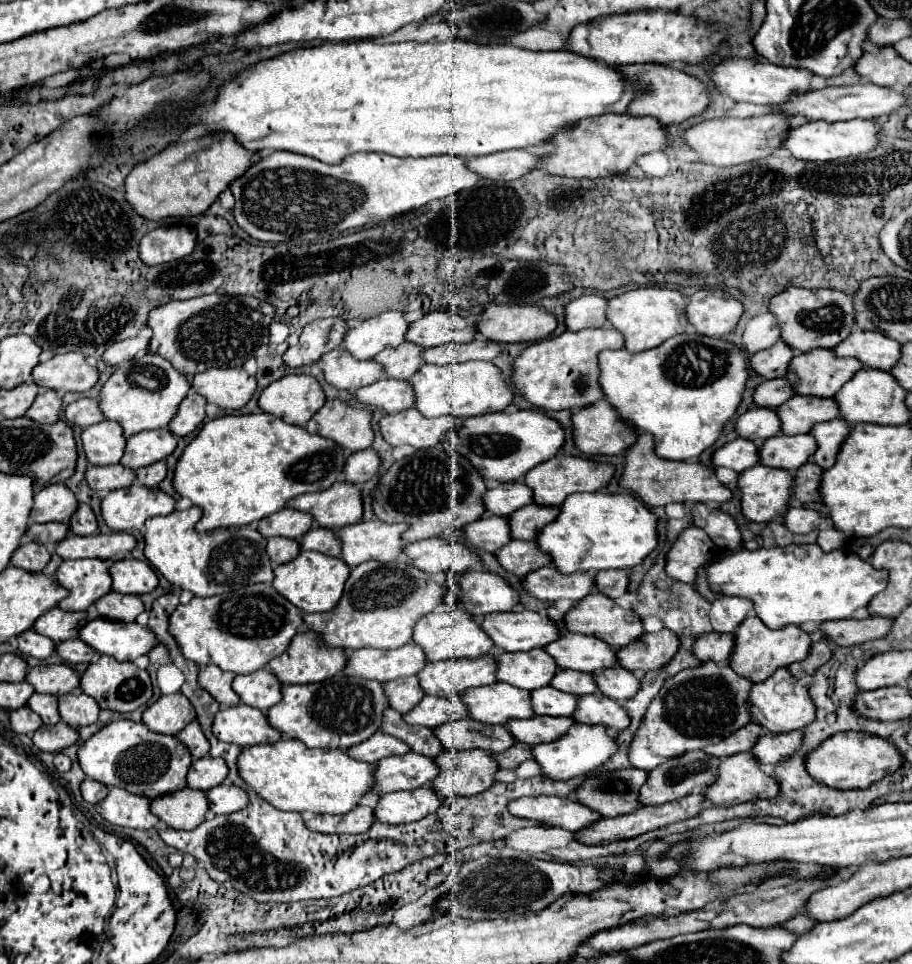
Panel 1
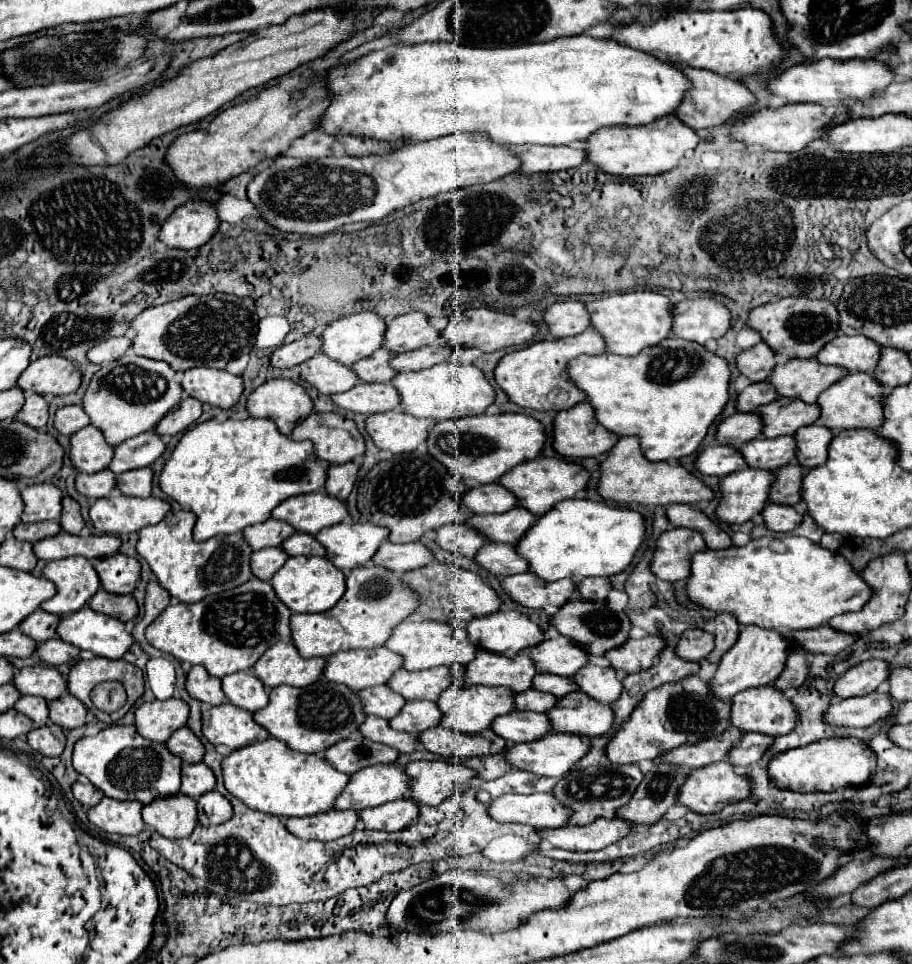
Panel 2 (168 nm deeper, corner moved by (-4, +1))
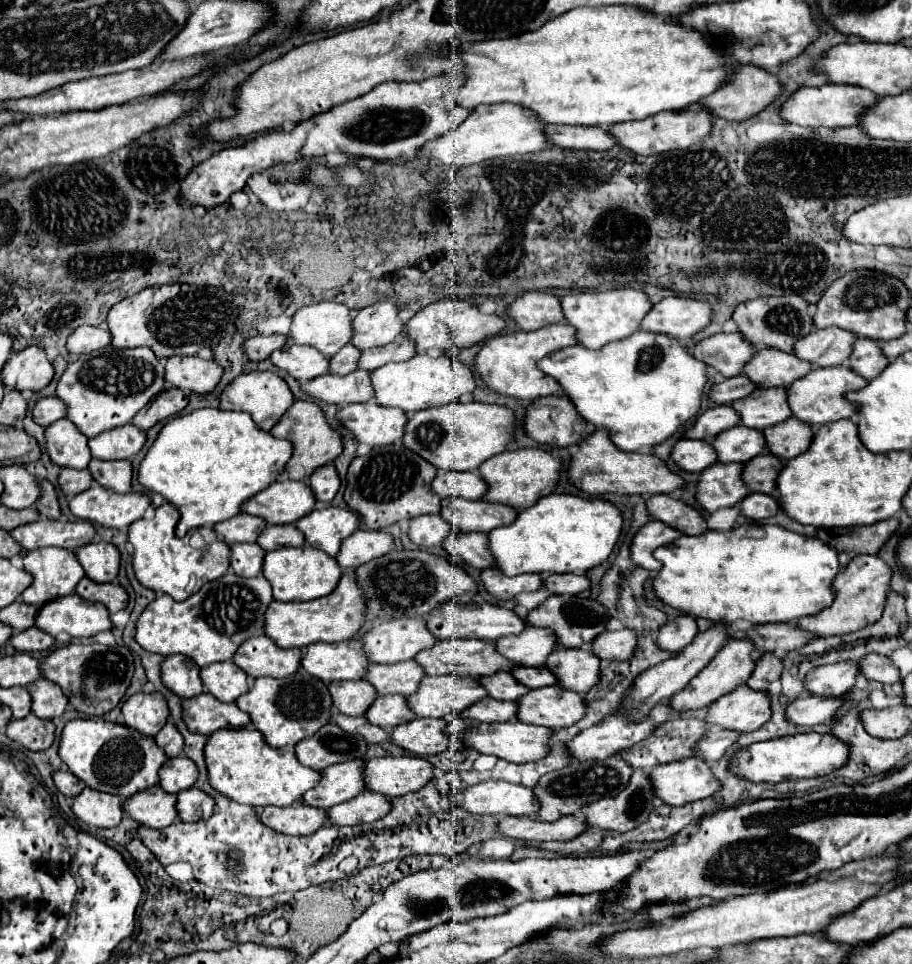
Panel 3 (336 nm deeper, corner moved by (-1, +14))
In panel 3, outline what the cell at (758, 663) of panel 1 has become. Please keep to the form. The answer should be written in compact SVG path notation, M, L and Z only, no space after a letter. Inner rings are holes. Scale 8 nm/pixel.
M732 639L714 655L714 659L680 693L676 693L672 697L672 707L678 711L706 707L712 701L716 701L718 697L736 689L738 685L744 685L748 681L748 677L752 675L754 667L756 667L756 645L748 639Z

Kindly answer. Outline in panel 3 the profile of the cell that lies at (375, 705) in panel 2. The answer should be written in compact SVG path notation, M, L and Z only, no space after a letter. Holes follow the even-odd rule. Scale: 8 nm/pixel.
M332 681L330 685L332 701L336 701L336 709L344 715L364 715L370 709L372 701L378 697L374 685L370 681Z

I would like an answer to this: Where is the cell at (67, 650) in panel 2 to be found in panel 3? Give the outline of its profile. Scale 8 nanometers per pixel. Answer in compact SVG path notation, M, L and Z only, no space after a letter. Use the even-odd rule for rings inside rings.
M30 627L26 631L20 631L20 633L14 633L10 643L14 645L16 651L46 651L46 649L52 649L54 645L54 637L40 631L38 627Z

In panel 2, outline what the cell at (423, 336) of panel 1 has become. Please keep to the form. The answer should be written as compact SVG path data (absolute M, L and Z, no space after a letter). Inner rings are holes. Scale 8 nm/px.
M409 312L387 322L381 348L401 354L423 346L431 346L437 342L437 338L439 338L439 330L429 326L425 314Z

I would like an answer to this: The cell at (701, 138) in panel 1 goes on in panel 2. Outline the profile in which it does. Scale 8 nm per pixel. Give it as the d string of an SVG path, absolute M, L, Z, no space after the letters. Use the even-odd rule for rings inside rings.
M787 104L781 108L765 108L749 118L735 122L731 126L731 134L737 142L745 146L763 146L773 152L799 152L803 150L809 142L821 138L831 126L843 124L851 118L851 112L847 106L821 106L821 104Z

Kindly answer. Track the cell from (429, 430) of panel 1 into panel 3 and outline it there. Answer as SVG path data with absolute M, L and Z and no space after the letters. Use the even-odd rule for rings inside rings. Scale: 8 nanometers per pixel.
M374 401L344 405L336 417L356 435L360 443L368 443L372 447L400 441L408 423L408 417L402 409L382 407Z

